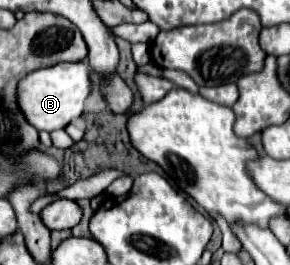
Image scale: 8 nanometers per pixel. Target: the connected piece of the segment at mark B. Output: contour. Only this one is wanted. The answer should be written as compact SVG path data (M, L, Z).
M84 61L56 63L52 67L38 69L24 77L24 81L20 81L20 105L28 121L32 121L32 125L36 125L38 131L50 133L56 129L64 129L72 119L84 113L84 103L90 91L92 91L90 67Z

